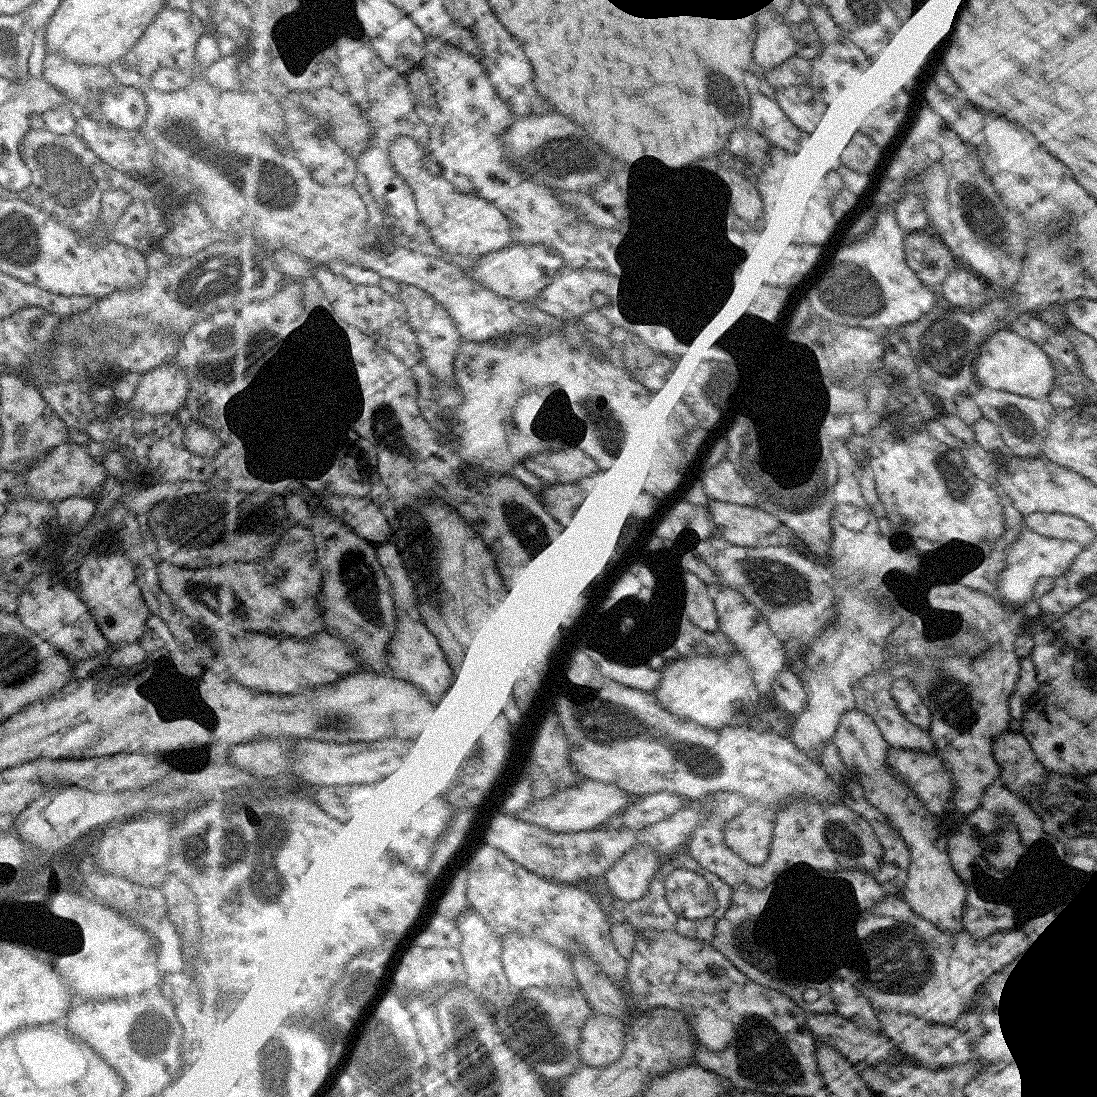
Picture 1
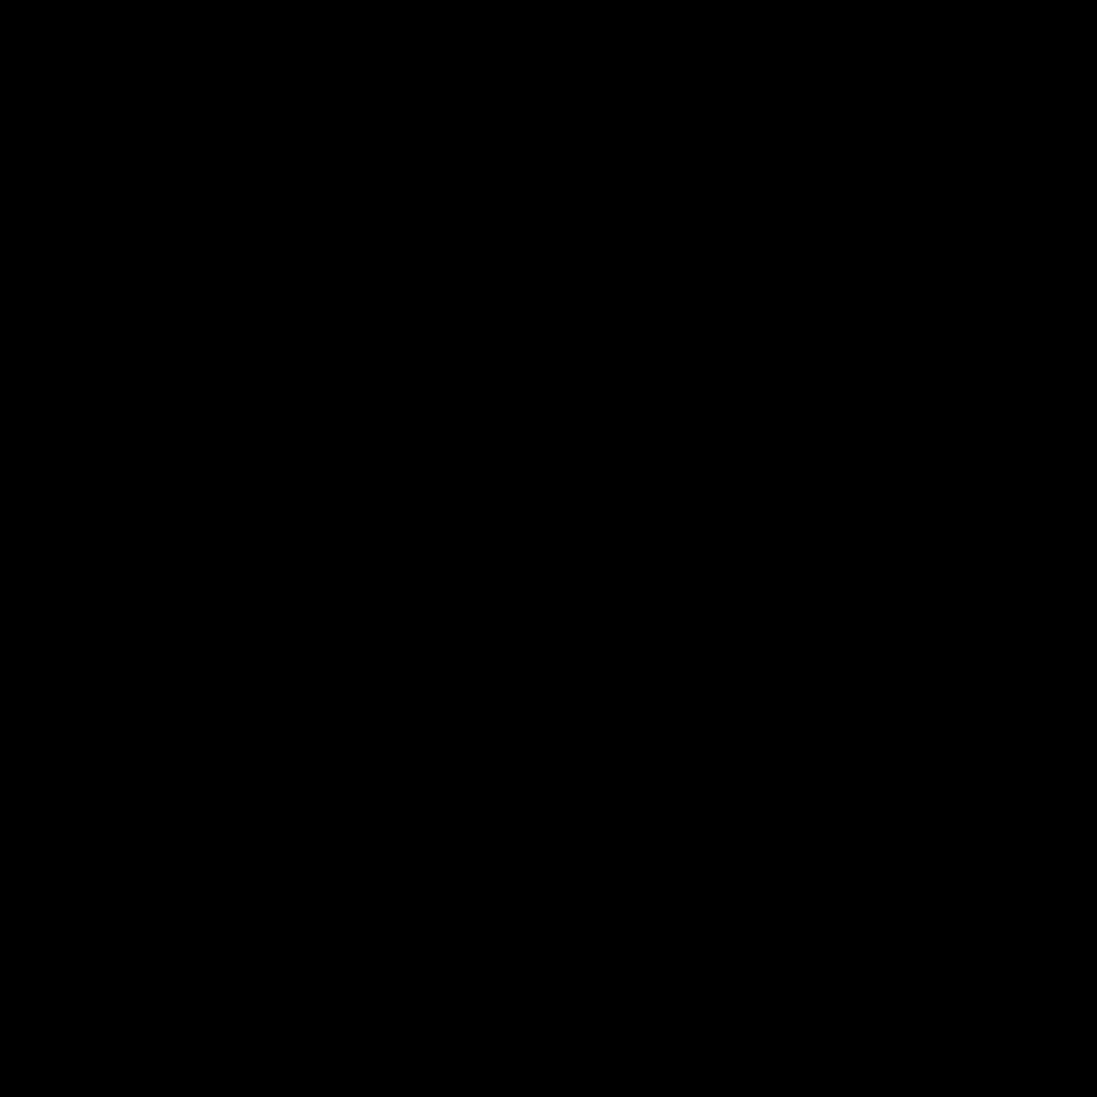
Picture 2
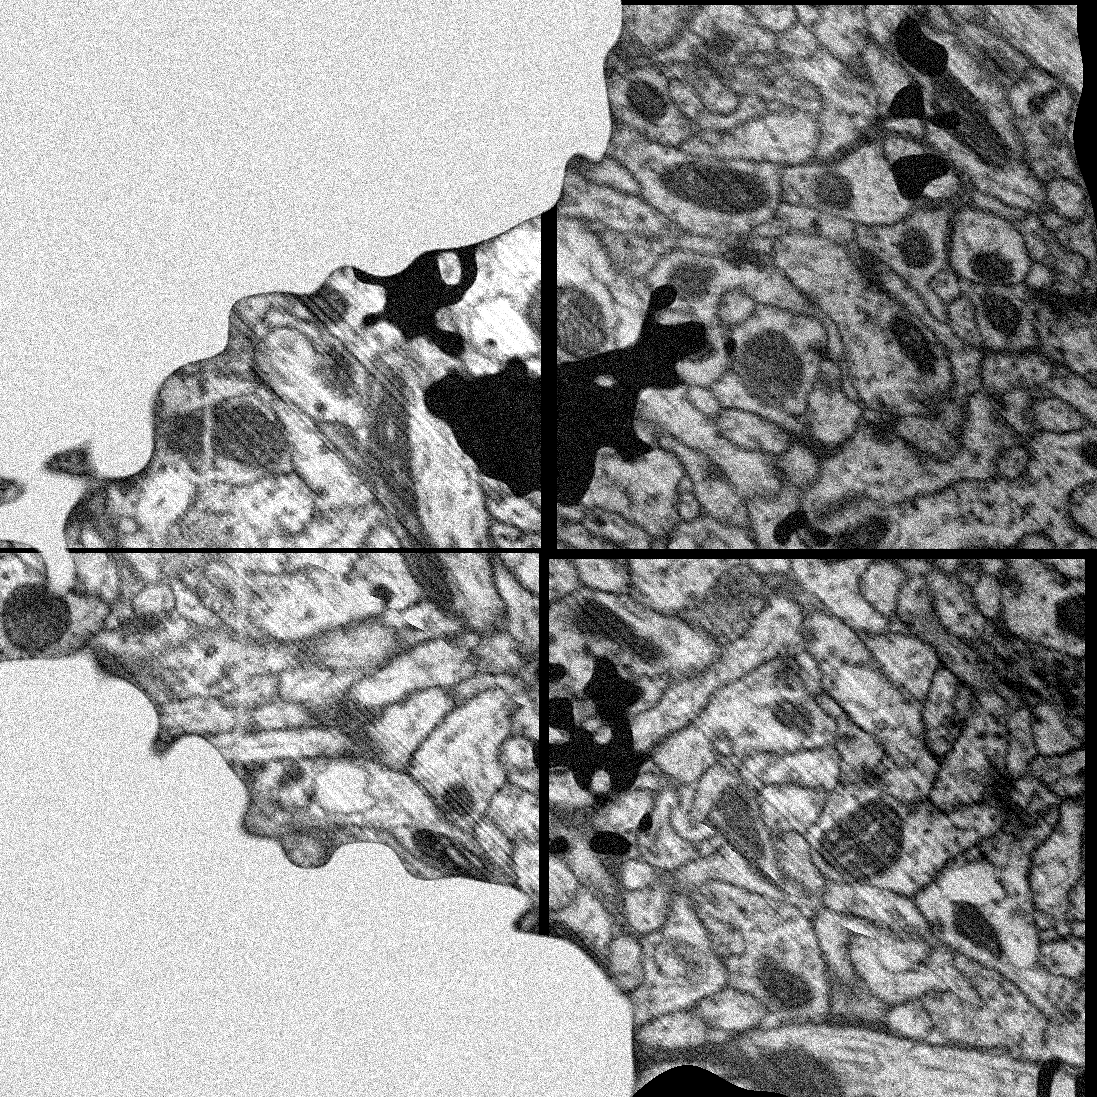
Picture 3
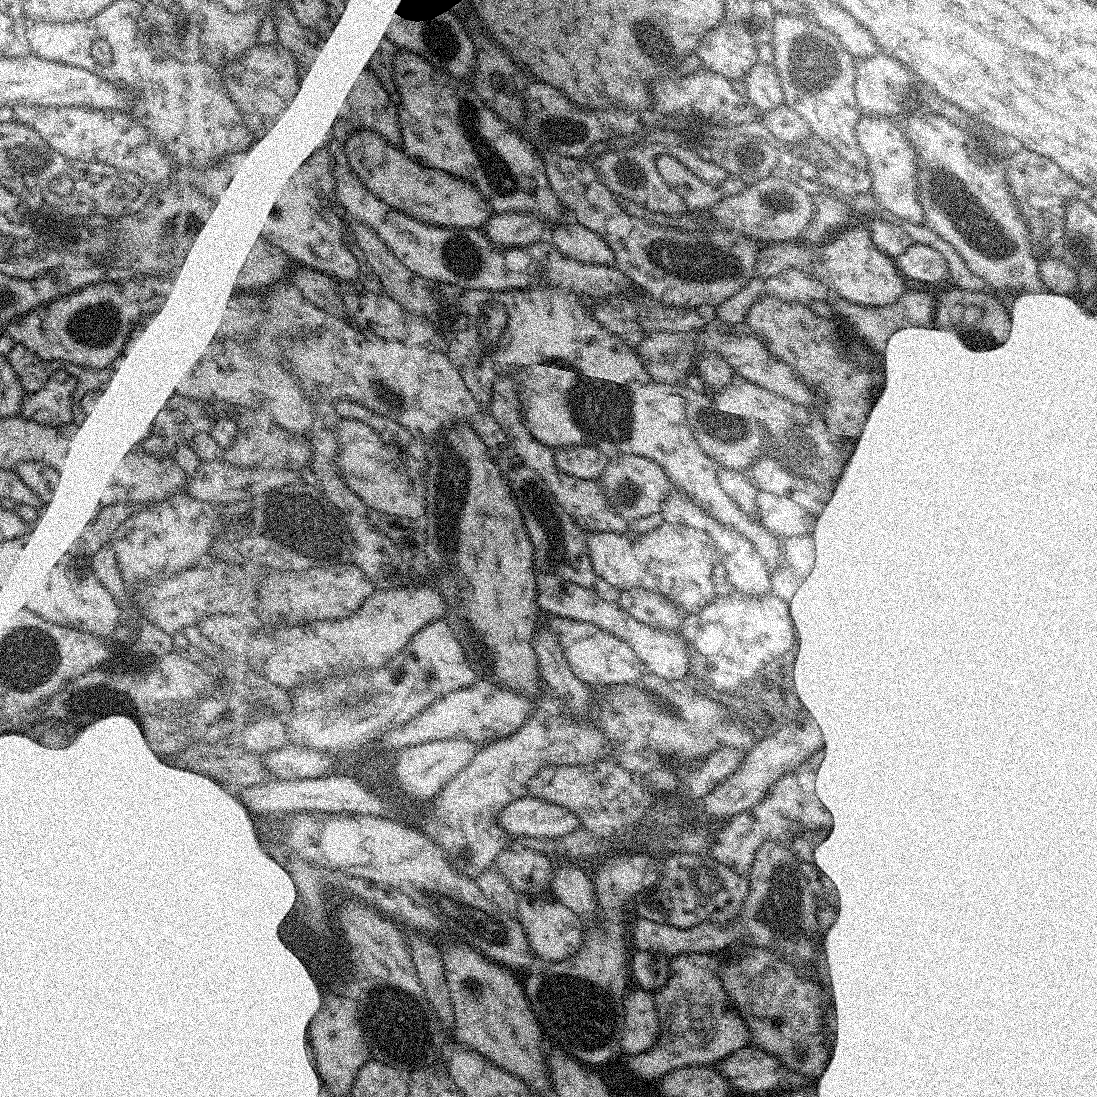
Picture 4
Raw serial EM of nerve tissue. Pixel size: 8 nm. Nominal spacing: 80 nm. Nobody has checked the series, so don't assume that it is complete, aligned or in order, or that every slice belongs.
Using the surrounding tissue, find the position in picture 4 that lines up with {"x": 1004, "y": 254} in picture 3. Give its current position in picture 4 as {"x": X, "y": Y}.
{"x": 992, "y": 337}

